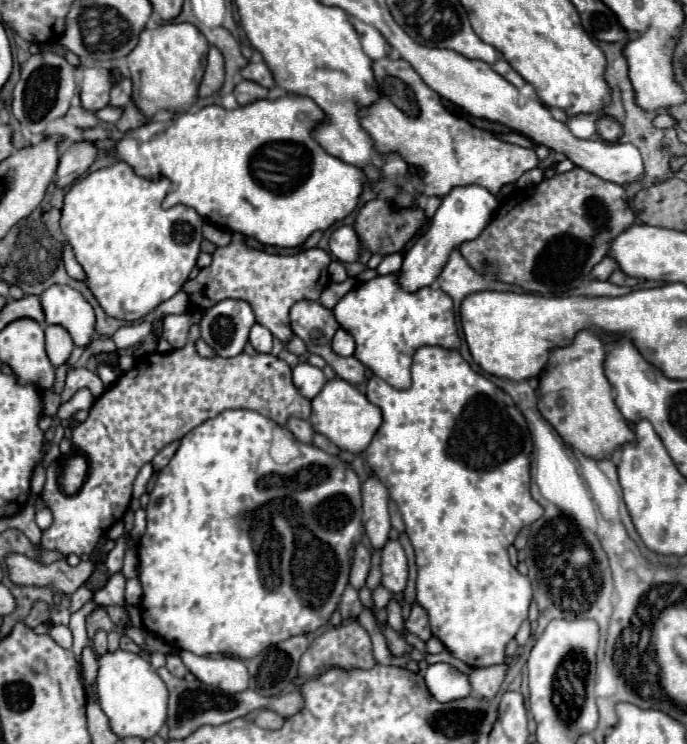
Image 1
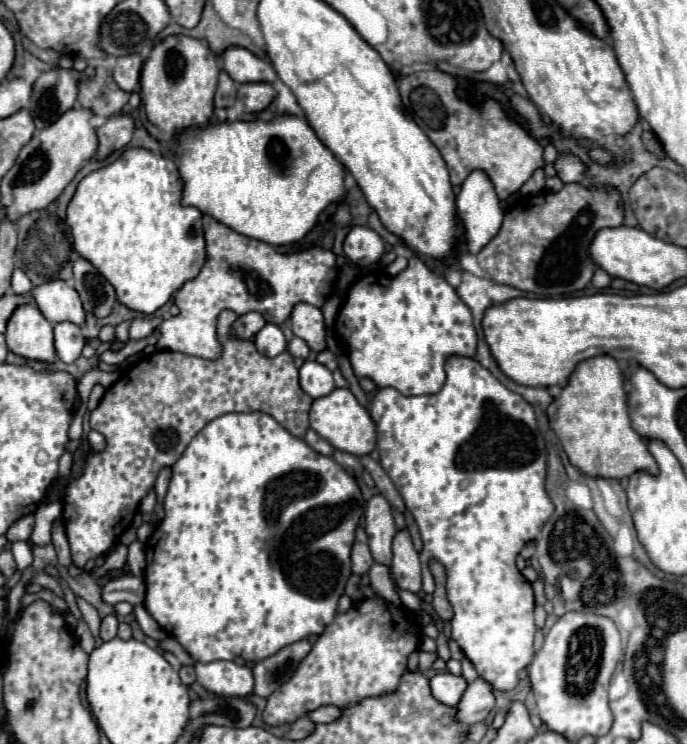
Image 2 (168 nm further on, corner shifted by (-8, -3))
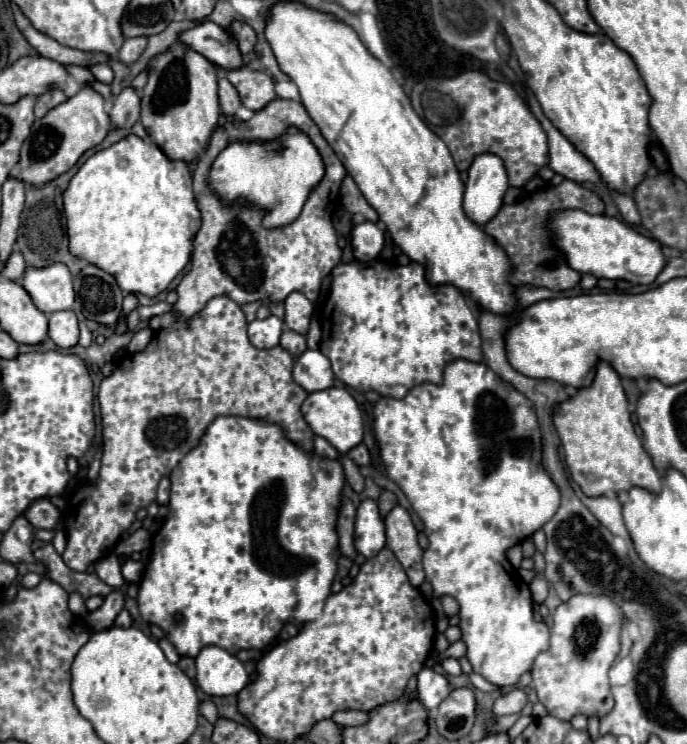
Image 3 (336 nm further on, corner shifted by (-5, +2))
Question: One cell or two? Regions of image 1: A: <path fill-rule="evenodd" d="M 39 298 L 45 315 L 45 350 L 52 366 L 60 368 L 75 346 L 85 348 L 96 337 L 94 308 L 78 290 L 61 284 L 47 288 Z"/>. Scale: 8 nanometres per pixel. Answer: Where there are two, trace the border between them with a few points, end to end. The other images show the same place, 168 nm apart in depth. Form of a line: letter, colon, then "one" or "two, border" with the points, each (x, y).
A: two, border (45, 325), (59, 324), (67, 332), (75, 345)

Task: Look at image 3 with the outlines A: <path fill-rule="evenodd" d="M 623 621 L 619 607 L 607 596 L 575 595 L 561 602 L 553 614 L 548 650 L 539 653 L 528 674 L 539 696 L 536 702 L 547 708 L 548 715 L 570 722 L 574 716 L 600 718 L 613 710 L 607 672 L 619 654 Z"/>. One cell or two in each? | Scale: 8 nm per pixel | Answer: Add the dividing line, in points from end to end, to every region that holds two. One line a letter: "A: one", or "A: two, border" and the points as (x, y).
A: one

